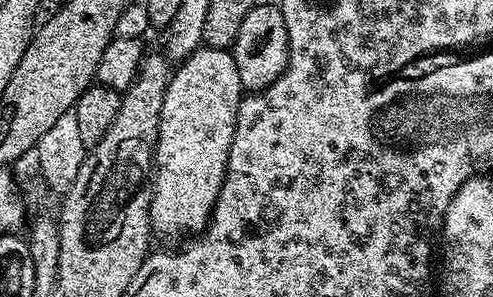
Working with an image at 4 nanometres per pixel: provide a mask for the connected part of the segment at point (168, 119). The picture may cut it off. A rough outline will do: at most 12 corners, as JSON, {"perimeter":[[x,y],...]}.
{"perimeter":[[229,50],[177,64],[154,147],[150,230],[206,230],[244,88]]}

